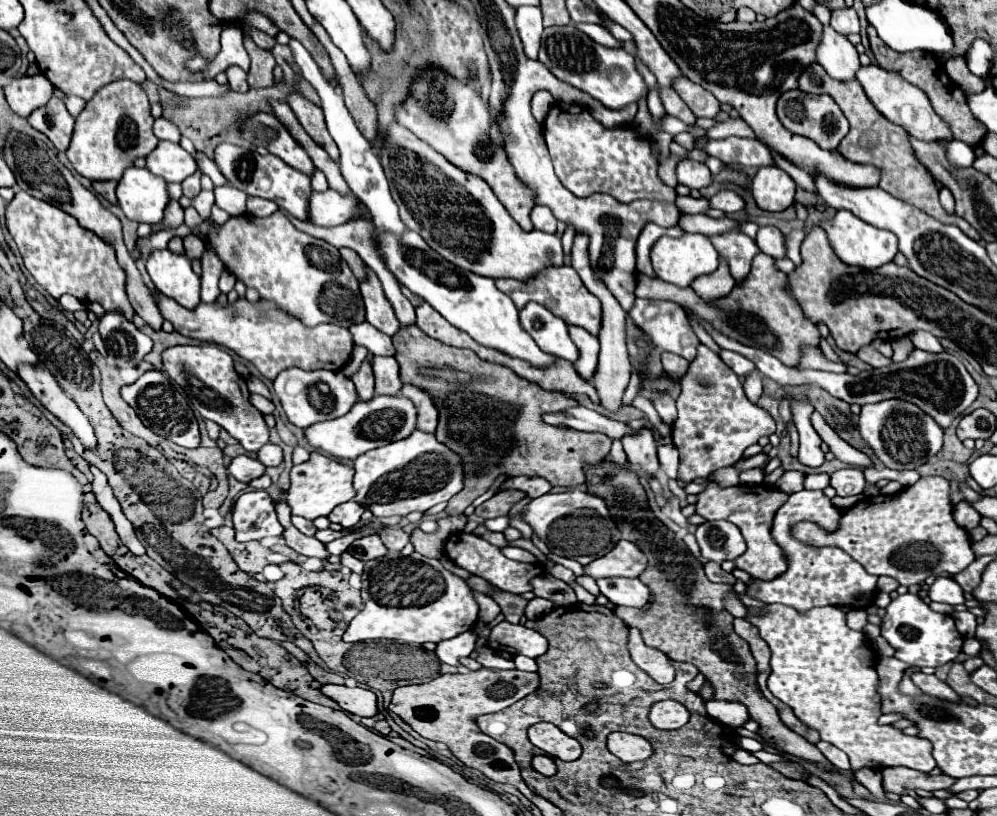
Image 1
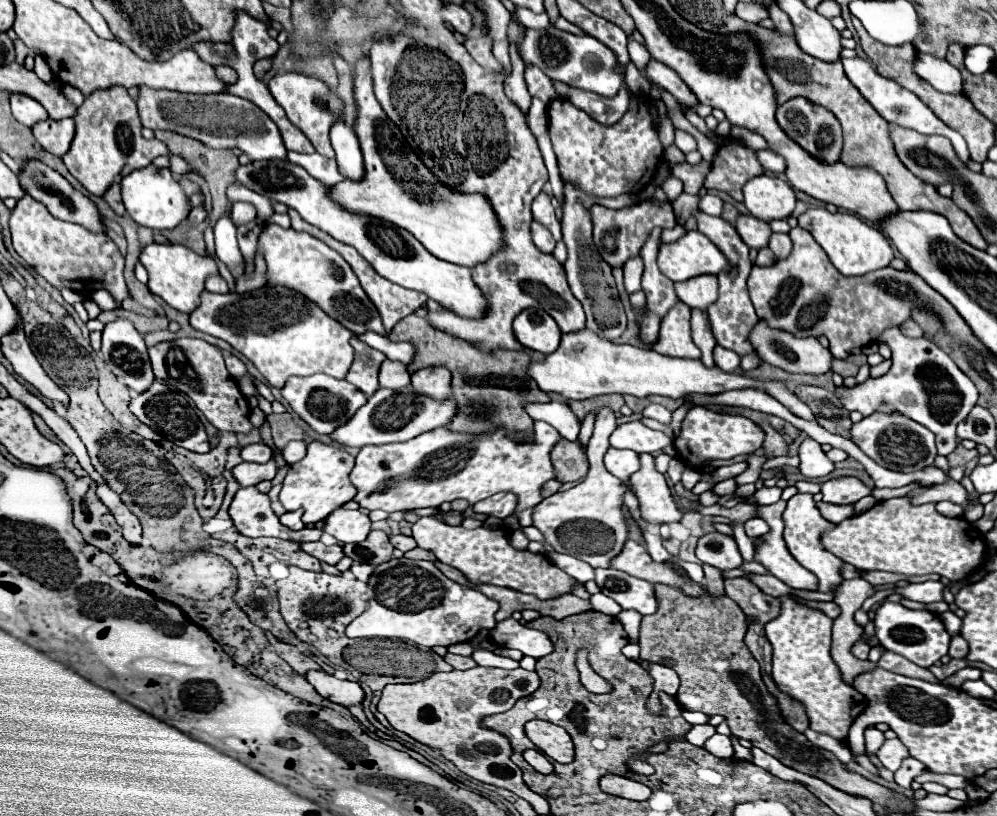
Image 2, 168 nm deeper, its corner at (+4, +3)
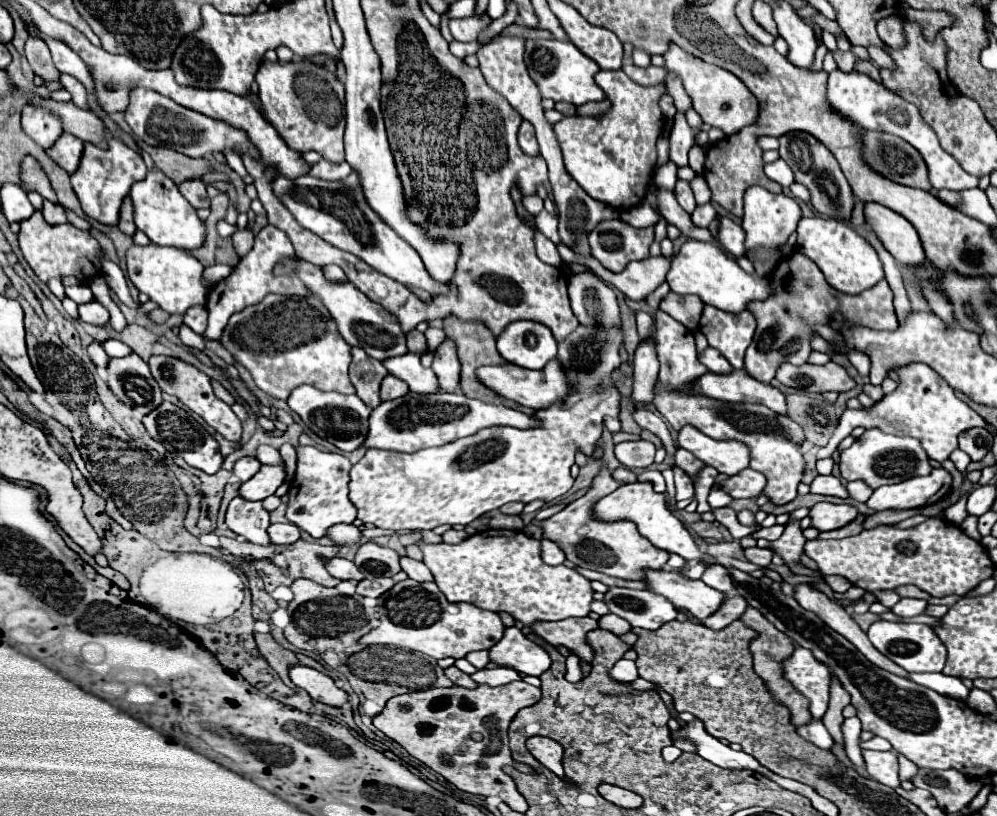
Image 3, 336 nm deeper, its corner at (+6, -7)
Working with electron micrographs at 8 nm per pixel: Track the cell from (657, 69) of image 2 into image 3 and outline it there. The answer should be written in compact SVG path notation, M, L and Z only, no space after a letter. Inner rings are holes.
M623 64L623 72L633 82L637 82L641 86L659 86L659 84L665 84L665 80L667 80L667 70L665 68L657 68L657 66L639 68L635 64Z

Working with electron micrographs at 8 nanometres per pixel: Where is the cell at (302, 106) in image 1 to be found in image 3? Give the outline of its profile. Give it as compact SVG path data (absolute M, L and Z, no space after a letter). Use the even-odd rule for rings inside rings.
M263 60L259 66L259 72L255 76L259 84L257 96L261 98L261 106L265 112L265 118L275 126L277 134L285 140L285 144L295 152L319 152L329 162L343 162L345 150L343 150L343 130L345 130L345 92L343 84L335 78L333 72L301 60L291 60L287 64L281 62L267 62Z

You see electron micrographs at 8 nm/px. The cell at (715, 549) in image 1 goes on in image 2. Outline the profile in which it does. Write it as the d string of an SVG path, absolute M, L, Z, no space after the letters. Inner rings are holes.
M709 532L699 538L697 544L697 558L703 564L715 566L719 570L733 570L743 564L743 558L737 550L737 544L731 536L725 536L721 532Z

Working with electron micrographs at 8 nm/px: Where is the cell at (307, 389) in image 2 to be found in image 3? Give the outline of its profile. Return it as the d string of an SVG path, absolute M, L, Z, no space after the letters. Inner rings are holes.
M299 386L291 392L287 400L289 408L301 416L301 420L321 438L335 444L339 450L351 452L361 446L367 434L367 418L371 414L371 408L365 406L365 402L359 396L345 396L337 392L321 392L313 386Z

